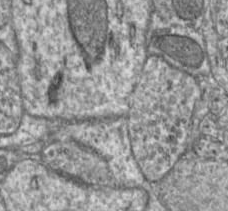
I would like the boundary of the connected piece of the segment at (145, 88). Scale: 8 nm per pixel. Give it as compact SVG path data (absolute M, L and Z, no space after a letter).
M147 56L130 98L127 120L132 153L150 182L159 182L188 151L191 119L199 95L195 77L172 67L160 56Z

